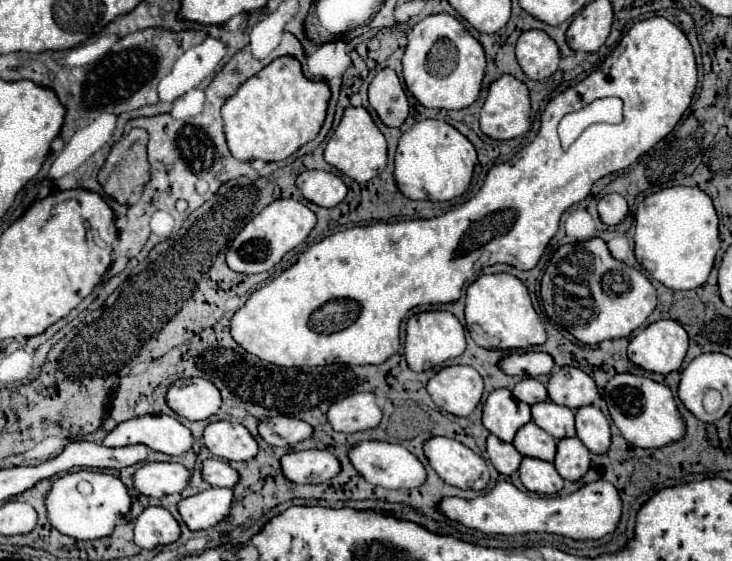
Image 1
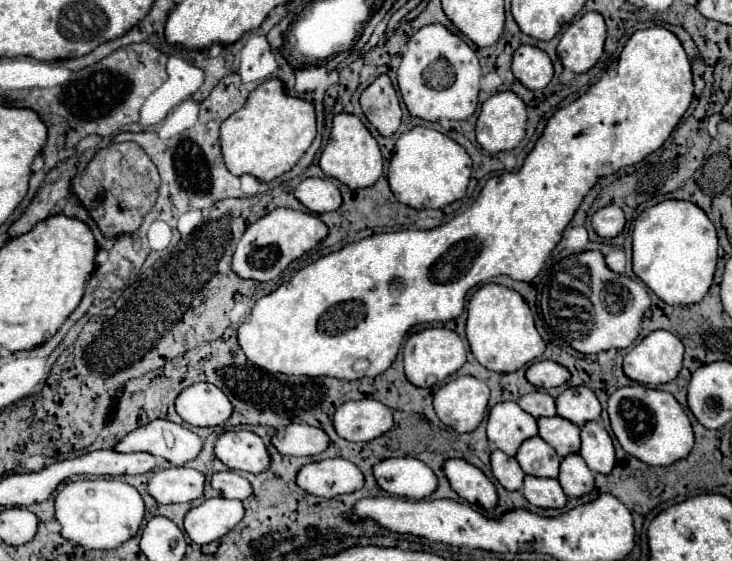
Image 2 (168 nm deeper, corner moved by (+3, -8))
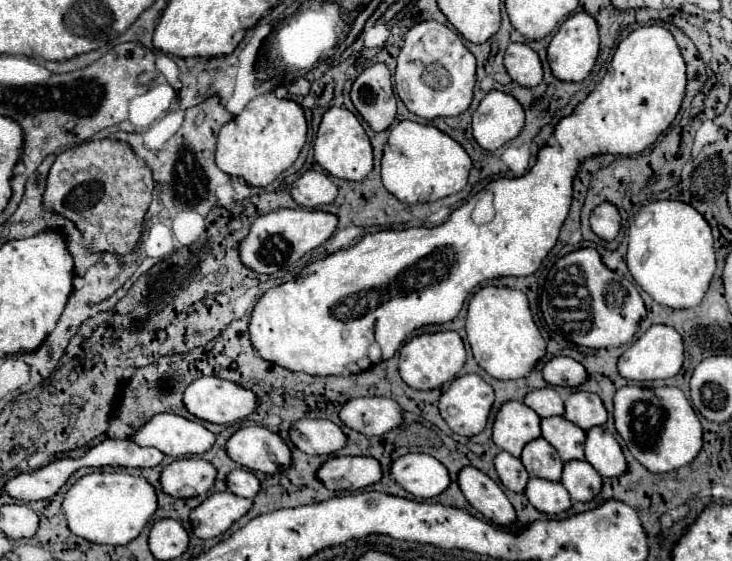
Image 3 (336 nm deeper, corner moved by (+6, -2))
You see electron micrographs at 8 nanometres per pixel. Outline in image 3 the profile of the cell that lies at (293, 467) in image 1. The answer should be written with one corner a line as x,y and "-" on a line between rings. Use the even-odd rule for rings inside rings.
332,457
316,473
330,491
356,491
380,481
380,463
372,457

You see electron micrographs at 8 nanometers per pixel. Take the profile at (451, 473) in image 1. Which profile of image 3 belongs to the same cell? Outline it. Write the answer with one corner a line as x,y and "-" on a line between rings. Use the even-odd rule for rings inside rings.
464,467
458,473
458,485
464,497
496,525
510,525
516,515
514,507
500,489
500,485
476,467

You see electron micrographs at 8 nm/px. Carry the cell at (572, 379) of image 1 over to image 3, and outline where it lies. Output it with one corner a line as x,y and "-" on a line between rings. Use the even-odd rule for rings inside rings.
574,391
564,401
564,407
566,407
564,417
584,431
588,431
594,425
606,423
606,409
602,405
602,399
596,393

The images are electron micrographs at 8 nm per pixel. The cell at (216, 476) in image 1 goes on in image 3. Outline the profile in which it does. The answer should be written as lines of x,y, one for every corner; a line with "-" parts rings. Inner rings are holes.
236,469
236,471
230,471
226,475
226,487
234,495
254,497
258,493
258,489
260,489
260,481
256,479
256,475
252,471
248,471
248,469

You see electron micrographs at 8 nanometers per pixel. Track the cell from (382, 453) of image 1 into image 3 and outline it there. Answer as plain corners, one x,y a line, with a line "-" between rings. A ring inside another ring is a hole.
406,453
398,457
390,465
390,477
418,499
436,497
450,485
446,467
424,453

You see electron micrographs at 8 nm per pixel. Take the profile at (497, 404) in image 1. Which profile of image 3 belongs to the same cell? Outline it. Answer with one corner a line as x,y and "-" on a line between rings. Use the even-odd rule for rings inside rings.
506,401
498,409
492,425
492,439
500,449
520,457
522,447
536,437
540,437
540,417
534,409
522,401

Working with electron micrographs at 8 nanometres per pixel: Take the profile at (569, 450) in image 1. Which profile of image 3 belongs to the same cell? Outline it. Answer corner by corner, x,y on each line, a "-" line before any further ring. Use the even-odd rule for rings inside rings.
566,461
560,481
574,501
590,501
602,487
602,477
588,461

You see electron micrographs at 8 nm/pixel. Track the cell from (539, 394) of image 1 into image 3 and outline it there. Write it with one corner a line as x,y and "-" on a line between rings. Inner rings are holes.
534,389
524,397
524,403
532,407
540,417
552,417
552,415
564,415
564,401
560,395
552,389

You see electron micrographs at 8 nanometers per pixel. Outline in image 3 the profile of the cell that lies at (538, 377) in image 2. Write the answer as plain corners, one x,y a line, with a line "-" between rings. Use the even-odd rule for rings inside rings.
552,357
544,365
542,375
550,385
564,385
564,387
578,387
580,383
586,381
586,369
570,357

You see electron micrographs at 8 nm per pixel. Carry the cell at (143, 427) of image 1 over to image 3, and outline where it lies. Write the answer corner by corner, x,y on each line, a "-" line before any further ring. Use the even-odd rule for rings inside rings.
160,413
144,423
132,435
132,441
140,447
156,447
170,457
184,457
206,453
214,445
216,437
198,421
172,413

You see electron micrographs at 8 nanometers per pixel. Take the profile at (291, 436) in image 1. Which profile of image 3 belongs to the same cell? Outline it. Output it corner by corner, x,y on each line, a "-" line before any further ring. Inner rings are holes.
300,419
290,427
290,441
304,453
330,455
346,445
346,435
326,419

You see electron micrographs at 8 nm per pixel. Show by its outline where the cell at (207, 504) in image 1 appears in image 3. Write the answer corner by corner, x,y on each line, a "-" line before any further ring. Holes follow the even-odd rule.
230,491
214,493
190,513
190,525
196,537
212,539
230,529
252,507
252,499
238,497

